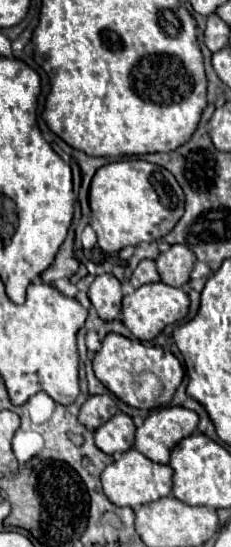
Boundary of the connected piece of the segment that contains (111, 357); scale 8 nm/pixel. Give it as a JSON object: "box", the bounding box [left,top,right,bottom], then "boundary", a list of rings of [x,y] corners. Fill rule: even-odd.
{"box":[93,333,183,409],"boundary":[[[109,333],[103,339],[103,347],[99,353],[95,353],[93,357],[93,371],[97,375],[97,379],[115,395],[119,397],[123,403],[137,407],[137,409],[153,409],[153,407],[163,407],[173,399],[175,389],[179,387],[181,379],[183,379],[183,367],[179,363],[179,359],[175,357],[175,367],[173,363],[167,359],[165,351],[161,347],[153,347],[153,345],[143,345],[141,341],[131,341],[123,335],[117,333]],[[143,373],[153,373],[159,381],[161,381],[161,393],[151,397],[151,399],[143,399],[139,397],[135,383],[137,377],[141,377]]]}

